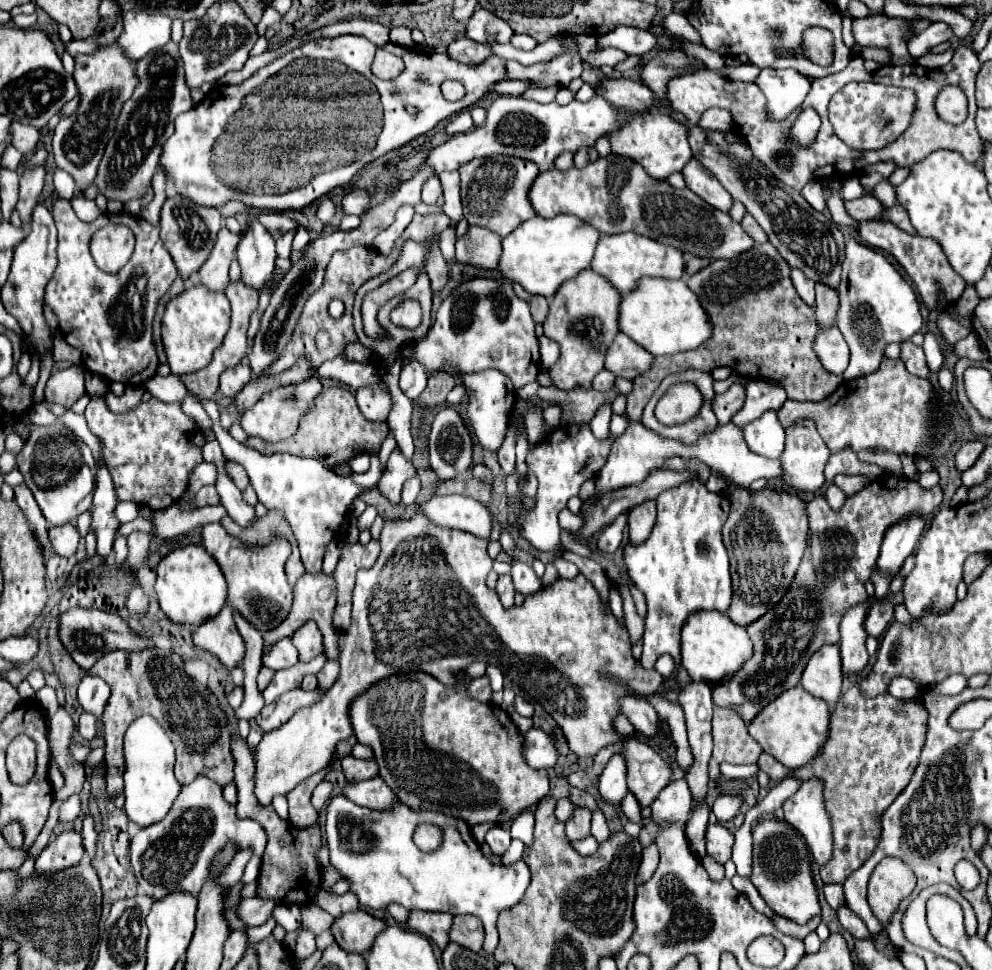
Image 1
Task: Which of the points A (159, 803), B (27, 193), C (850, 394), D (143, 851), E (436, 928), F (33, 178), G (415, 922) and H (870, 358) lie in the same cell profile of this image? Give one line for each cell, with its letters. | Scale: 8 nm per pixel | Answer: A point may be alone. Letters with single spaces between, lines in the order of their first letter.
A
B F
C
D
E G
H

